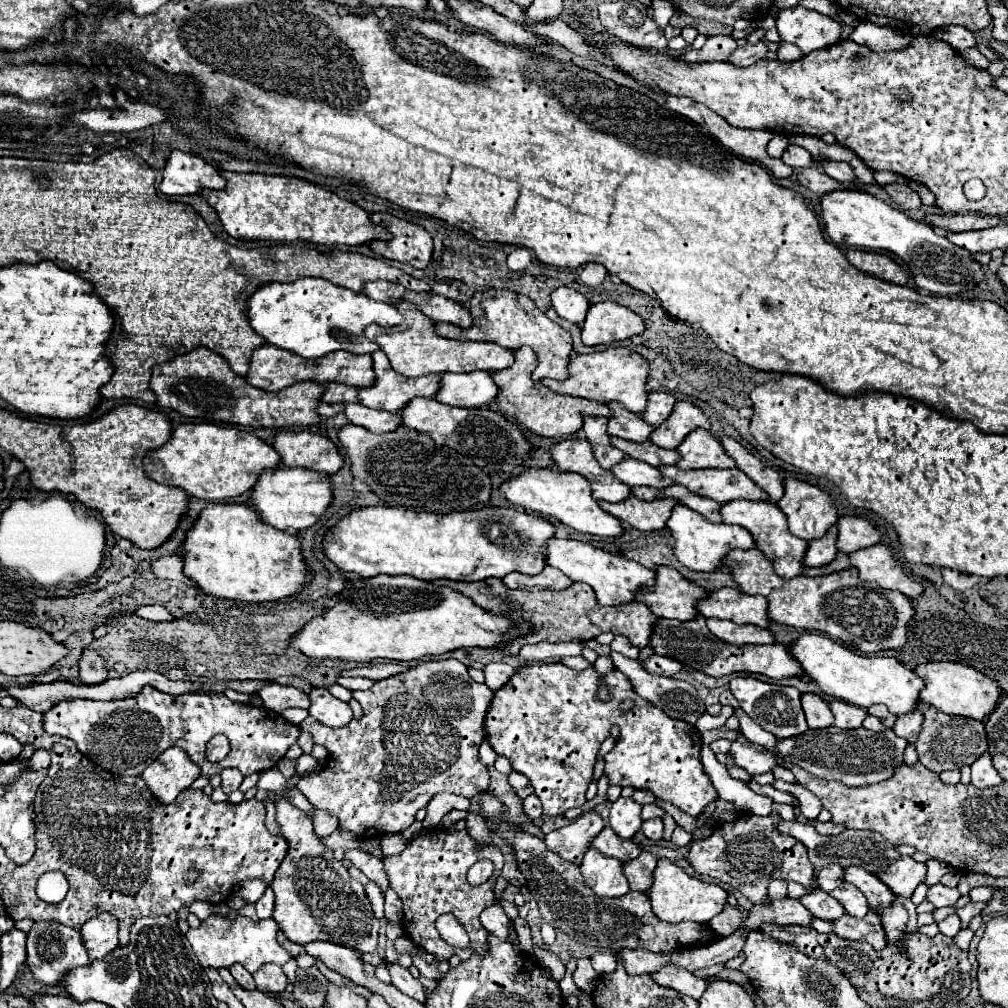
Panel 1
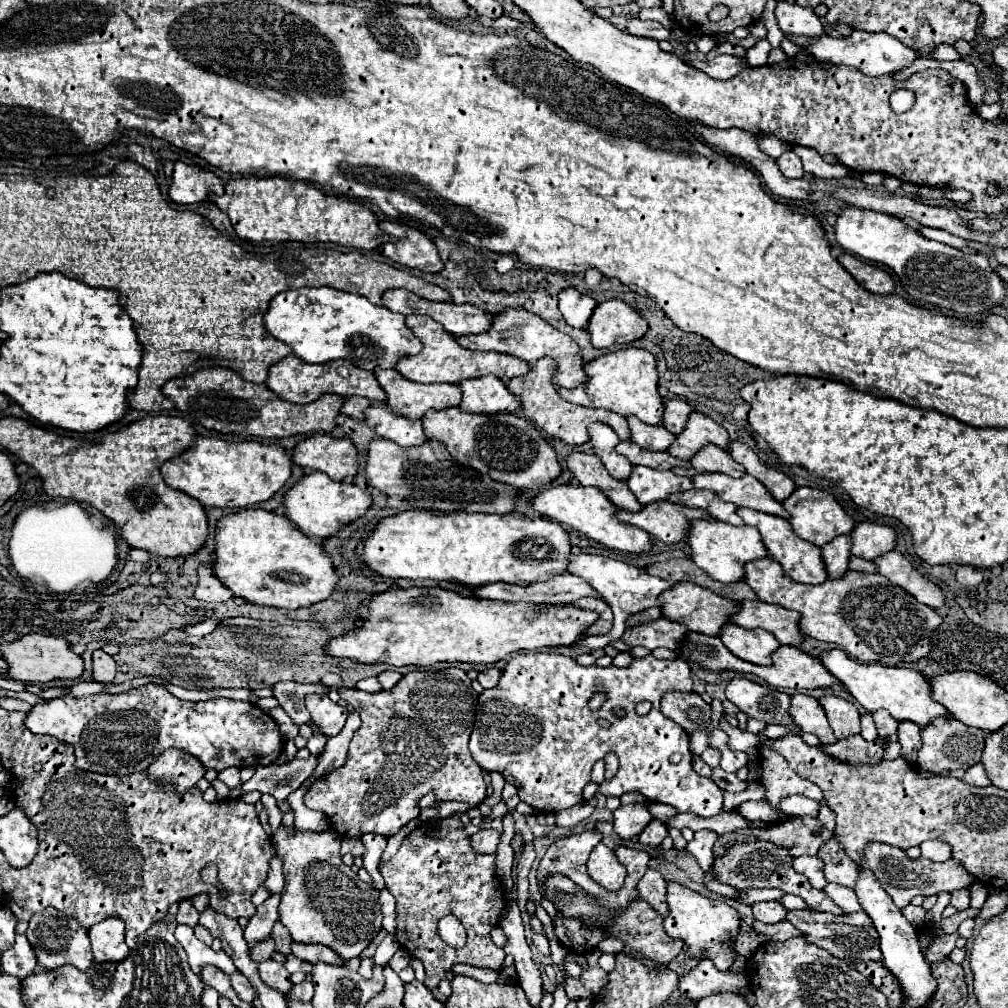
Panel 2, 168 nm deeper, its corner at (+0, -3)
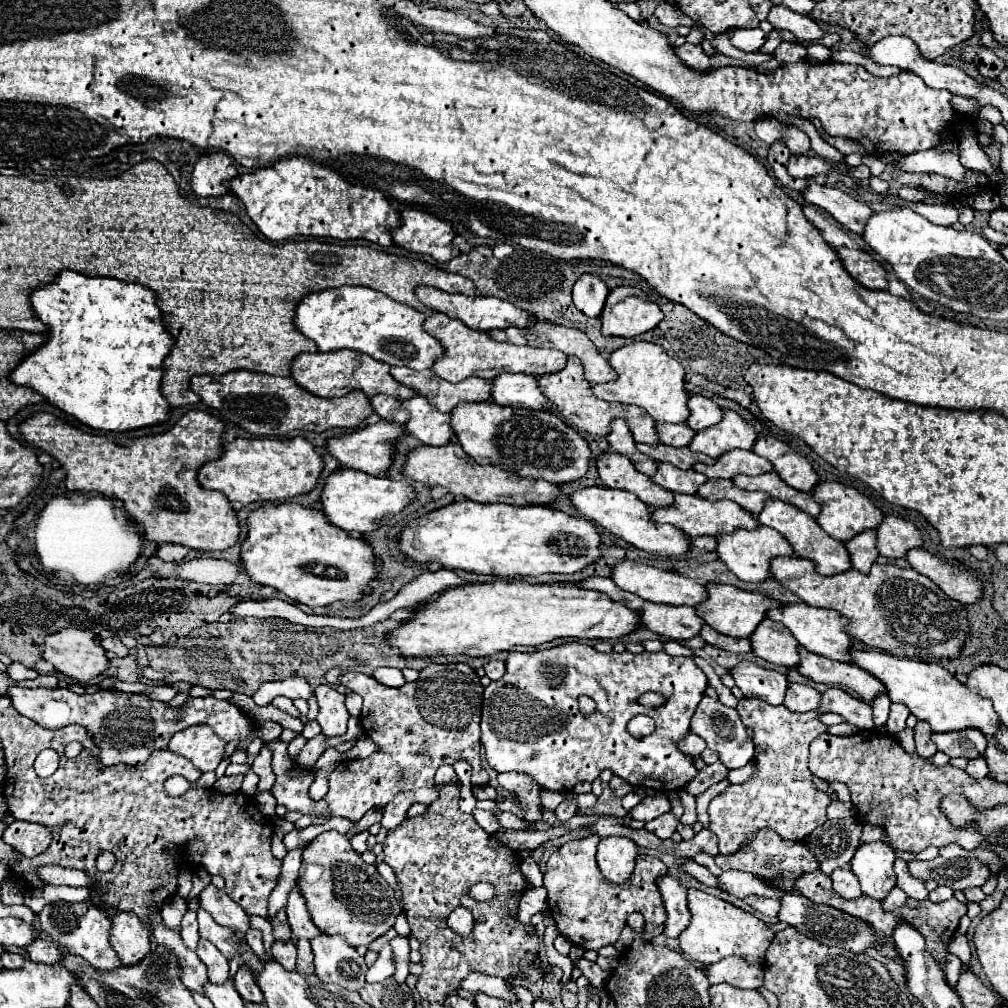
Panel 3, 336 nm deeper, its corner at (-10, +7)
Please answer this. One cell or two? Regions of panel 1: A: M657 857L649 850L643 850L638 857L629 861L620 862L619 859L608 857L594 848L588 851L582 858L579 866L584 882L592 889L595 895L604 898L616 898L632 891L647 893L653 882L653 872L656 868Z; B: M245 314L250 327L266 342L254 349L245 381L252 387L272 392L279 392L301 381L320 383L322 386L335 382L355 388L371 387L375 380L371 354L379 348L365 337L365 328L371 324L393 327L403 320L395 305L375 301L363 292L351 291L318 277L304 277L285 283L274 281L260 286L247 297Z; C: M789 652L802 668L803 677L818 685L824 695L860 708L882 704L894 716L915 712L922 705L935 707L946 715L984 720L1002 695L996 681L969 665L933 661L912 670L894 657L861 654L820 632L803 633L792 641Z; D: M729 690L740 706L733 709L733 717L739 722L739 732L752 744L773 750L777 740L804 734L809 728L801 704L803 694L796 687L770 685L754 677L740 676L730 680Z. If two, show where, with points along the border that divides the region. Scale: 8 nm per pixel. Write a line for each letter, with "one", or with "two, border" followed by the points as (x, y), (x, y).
A: two, border (622, 862), (622, 873), (630, 890)
B: two, border (266, 343), (306, 358), (318, 358), (336, 350), (370, 354)
C: two, border (914, 670), (922, 682), (922, 687), (918, 694), (920, 704)
D: two, border (739, 707), (765, 730), (779, 738)

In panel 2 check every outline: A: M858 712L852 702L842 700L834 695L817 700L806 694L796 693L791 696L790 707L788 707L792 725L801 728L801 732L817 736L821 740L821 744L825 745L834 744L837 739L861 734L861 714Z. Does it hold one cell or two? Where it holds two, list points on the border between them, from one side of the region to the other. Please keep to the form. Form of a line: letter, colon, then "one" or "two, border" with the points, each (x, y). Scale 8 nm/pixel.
A: two, border (819, 700), (818, 703), (824, 710), (825, 717), (837, 738)

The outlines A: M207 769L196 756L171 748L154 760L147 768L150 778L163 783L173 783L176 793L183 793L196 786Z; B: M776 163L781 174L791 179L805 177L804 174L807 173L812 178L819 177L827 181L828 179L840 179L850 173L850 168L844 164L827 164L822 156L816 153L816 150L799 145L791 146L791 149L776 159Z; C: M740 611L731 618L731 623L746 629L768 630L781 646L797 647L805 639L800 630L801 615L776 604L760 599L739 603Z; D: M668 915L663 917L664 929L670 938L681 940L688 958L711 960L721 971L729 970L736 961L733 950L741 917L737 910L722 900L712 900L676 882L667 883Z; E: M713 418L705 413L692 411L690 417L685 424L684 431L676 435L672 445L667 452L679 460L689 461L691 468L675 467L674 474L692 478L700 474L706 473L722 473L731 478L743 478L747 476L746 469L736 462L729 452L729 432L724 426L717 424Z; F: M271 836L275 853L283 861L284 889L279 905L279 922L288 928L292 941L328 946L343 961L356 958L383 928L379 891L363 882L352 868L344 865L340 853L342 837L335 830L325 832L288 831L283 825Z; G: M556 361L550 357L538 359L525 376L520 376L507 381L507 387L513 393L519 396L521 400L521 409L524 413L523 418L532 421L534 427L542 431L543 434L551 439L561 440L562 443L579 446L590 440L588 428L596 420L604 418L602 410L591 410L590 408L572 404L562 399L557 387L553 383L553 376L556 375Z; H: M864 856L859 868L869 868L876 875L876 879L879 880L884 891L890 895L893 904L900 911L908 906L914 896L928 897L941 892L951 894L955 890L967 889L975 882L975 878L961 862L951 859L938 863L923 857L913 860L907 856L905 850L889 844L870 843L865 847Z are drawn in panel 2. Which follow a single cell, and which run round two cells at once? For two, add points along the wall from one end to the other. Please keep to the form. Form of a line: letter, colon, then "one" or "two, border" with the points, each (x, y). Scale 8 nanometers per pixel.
A: one
B: two, border (791, 148), (799, 160), (805, 172)
C: one
D: one
E: two, border (728, 450), (715, 446), (712, 443), (707, 443), (688, 460)
F: one
G: one
H: one

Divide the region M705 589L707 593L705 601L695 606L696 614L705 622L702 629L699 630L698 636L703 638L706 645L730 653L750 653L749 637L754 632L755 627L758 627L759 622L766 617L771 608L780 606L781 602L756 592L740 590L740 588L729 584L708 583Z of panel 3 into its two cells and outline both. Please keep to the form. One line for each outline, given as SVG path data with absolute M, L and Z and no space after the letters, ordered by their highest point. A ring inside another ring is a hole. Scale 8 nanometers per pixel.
M708 583L705 589L707 597L705 601L695 606L696 614L717 632L733 638L749 638L771 608L781 604L781 602L762 596L762 594L740 590L729 584Z
M704 624L699 630L698 636L703 638L706 645L722 649L734 654L746 654L751 652L751 642L749 638L733 638L717 632L708 624Z

